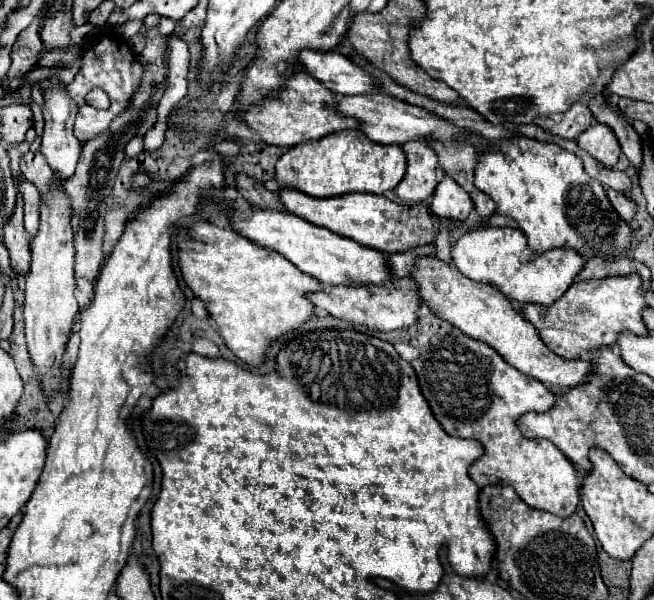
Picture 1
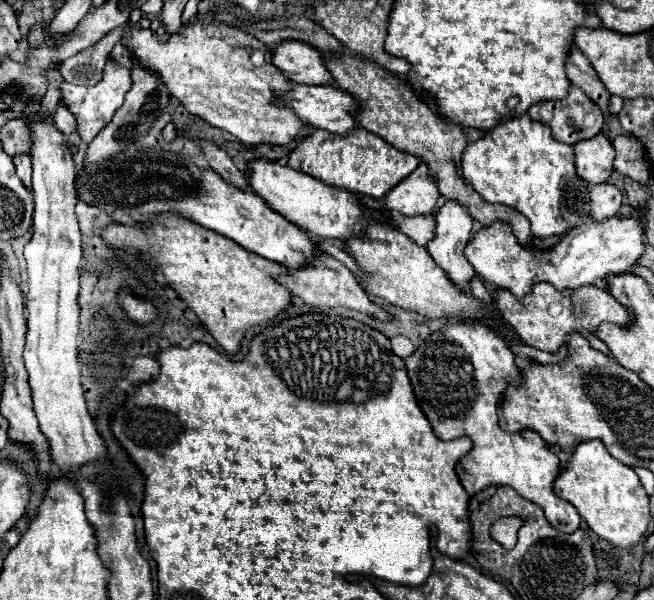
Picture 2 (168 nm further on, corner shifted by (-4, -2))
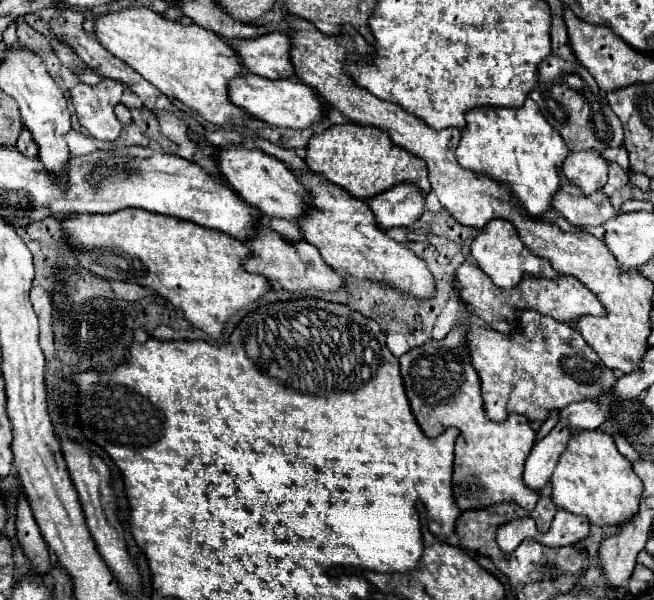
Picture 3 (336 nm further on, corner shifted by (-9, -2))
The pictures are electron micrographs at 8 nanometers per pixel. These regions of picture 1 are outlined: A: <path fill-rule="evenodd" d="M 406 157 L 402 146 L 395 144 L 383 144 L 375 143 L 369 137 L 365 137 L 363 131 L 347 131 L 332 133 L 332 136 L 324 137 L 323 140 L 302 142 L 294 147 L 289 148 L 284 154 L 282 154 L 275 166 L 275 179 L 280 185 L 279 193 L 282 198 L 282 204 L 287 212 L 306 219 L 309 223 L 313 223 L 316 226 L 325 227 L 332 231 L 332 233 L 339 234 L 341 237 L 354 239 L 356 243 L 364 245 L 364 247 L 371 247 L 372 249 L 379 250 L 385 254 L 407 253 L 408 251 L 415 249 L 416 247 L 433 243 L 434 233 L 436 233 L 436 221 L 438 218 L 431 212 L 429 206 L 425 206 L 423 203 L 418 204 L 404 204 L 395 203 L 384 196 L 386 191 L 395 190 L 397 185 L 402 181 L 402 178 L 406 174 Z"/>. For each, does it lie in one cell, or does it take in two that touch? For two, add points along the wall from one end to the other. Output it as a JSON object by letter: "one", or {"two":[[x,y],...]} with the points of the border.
{"A":{"two":[[280,188],[295,188],[317,198],[357,191],[383,195]]}}

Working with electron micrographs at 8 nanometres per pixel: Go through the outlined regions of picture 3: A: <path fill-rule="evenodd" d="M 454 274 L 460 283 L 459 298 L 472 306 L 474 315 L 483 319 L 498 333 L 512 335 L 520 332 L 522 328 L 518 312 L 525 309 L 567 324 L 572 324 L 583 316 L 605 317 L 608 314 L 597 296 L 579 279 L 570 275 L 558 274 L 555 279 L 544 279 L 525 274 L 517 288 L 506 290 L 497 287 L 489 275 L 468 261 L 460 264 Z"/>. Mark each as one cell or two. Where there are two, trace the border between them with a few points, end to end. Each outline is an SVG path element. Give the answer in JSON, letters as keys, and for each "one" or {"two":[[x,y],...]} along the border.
{"A":"one"}

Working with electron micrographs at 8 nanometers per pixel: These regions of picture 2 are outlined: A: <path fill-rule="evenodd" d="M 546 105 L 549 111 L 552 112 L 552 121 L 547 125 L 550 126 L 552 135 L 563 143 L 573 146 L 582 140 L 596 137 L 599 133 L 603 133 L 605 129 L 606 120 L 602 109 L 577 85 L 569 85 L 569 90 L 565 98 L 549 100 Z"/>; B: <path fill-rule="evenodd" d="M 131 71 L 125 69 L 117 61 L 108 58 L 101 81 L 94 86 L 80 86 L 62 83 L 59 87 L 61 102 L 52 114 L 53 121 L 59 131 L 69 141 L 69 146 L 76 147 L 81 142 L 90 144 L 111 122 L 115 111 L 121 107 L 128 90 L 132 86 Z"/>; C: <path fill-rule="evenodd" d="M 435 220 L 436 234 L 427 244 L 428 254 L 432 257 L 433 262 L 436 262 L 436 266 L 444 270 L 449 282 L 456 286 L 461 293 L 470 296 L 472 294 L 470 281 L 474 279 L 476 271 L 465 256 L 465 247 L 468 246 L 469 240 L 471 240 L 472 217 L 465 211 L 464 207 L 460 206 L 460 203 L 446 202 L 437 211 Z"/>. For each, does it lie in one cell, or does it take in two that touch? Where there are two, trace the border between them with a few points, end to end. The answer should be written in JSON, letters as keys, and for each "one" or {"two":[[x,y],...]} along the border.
{"A":"one","B":{"two":[[61,102],[74,116],[75,131],[81,141]]},"C":"one"}

